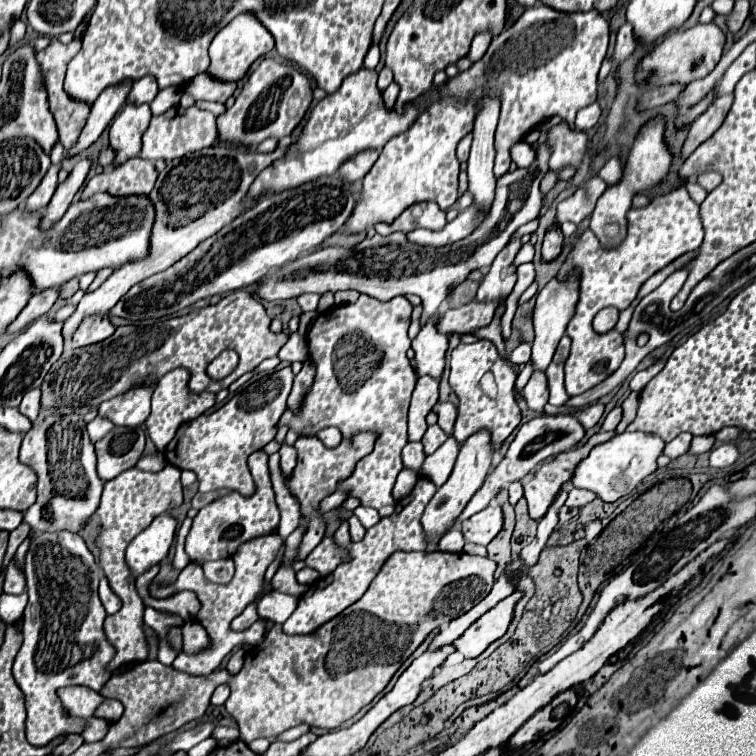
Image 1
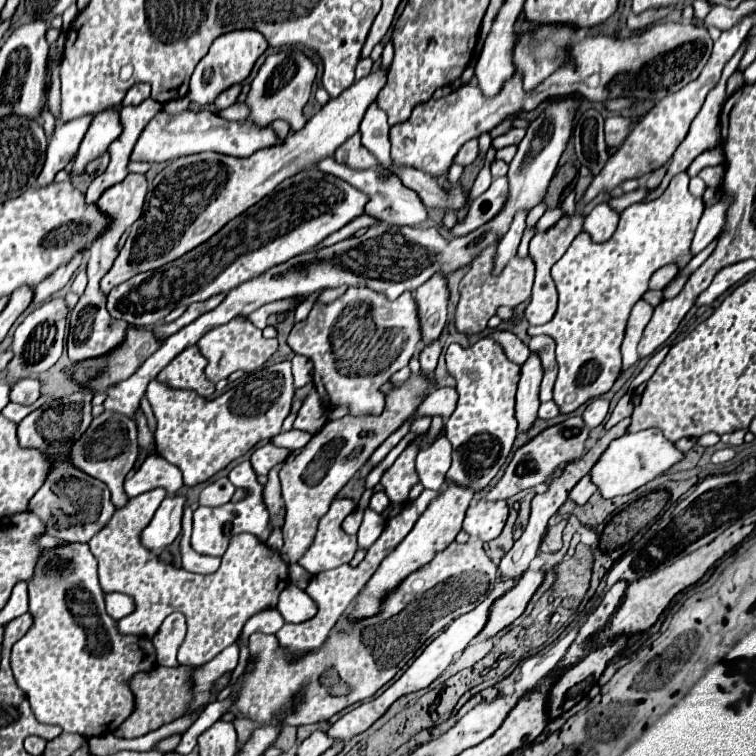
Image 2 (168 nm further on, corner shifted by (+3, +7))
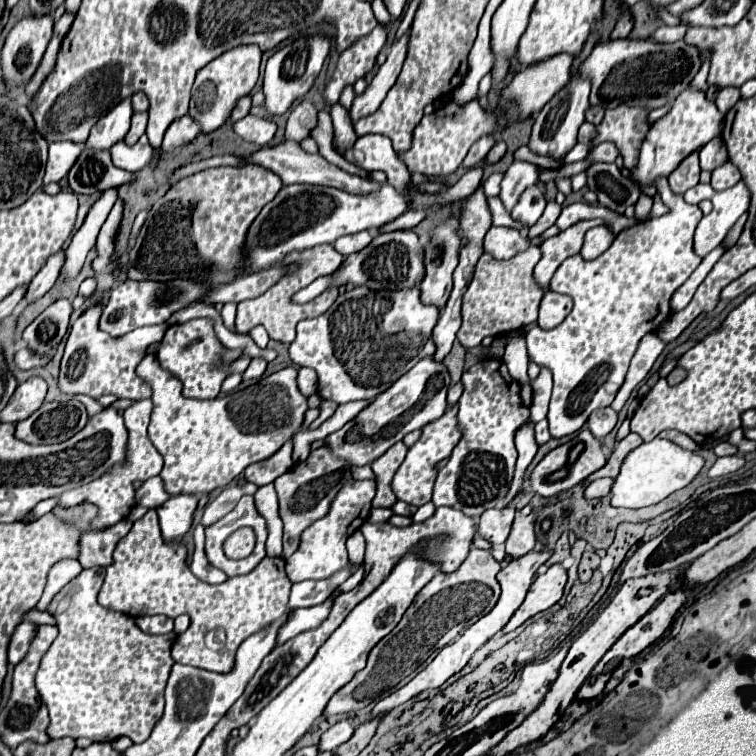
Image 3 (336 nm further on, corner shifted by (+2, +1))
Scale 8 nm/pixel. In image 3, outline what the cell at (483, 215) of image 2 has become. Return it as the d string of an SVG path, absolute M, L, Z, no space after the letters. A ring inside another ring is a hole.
M514 161L510 169L504 173L502 179L502 191L500 199L508 211L512 211L514 203L518 203L518 197L526 187L532 187L538 181L538 167L528 161Z

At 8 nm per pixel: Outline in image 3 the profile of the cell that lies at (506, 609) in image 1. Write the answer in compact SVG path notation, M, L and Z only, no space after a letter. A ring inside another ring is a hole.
M560 563L552 565L544 575L540 575L530 585L524 603L518 607L518 611L512 615L512 619L506 623L506 627L502 631L504 633L510 633L516 627L520 627L526 619L530 619L536 613L542 613L542 611L550 609L552 605L556 605L560 601L562 593L564 593L566 579L568 579L566 569Z

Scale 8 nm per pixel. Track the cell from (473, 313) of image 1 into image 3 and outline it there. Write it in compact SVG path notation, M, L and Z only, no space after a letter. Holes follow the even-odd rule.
M530 247L522 253L516 253L512 259L498 261L490 253L484 253L476 265L474 277L468 285L468 291L462 297L462 327L456 333L458 341L472 349L480 345L484 337L500 337L536 323L538 305L542 301L544 291L538 287L532 271L540 261L542 251L538 247Z

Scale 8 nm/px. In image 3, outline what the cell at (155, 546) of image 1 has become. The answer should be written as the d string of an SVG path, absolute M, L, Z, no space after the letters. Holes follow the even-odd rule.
M174 495L162 505L162 515L160 507L156 509L160 517L160 529L166 541L182 537L192 527L192 515L196 511L196 505L198 505L196 495Z

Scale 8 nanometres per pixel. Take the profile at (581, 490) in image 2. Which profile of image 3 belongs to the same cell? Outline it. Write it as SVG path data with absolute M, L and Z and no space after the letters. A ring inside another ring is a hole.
M594 479L586 485L586 499L598 499L610 493L610 487L614 485L614 479Z

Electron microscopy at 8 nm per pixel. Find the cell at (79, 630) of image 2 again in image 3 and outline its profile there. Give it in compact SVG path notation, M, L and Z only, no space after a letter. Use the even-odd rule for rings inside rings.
M100 567L84 569L54 597L48 607L48 613L56 617L60 631L56 641L44 655L36 675L36 687L50 711L48 737L88 737L92 741L114 741L126 735L134 743L142 743L148 739L164 711L164 687L174 665L170 651L176 633L172 631L168 635L148 635L138 629L132 617L98 605L96 595L100 591L102 581L104 571Z

